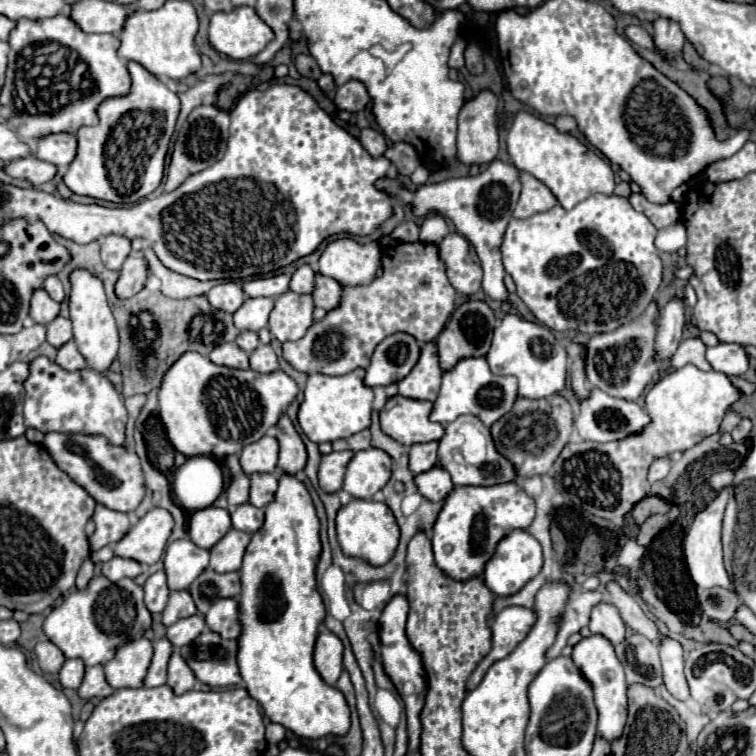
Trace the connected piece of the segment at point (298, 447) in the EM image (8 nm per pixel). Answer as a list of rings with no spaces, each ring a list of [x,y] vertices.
[[[283,413],[281,419],[275,425],[275,439],[279,441],[279,471],[281,473],[291,473],[295,475],[297,471],[301,471],[307,463],[307,453],[305,453],[305,445],[295,429],[295,425],[291,423],[291,419]]]

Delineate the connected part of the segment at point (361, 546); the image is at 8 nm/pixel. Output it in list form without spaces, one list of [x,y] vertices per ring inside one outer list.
[[[353,499],[339,509],[335,521],[337,521],[339,545],[345,555],[361,557],[369,561],[371,565],[383,565],[393,557],[397,541],[399,541],[399,527],[395,525],[395,517],[385,503]]]

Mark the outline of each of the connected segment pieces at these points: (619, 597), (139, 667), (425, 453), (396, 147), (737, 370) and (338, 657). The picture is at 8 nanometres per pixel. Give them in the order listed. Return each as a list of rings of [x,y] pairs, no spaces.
[[[615,581],[607,583],[607,595],[605,599],[609,603],[613,603],[619,609],[621,619],[637,633],[645,635],[649,641],[661,645],[661,633],[657,623],[645,615],[645,611],[641,609],[641,603],[637,599],[633,599],[629,593],[625,593]]]
[[[141,637],[139,641],[129,641],[117,649],[115,657],[105,663],[107,683],[113,689],[123,687],[143,687],[145,671],[149,669],[153,657],[153,645],[149,639]]]
[[[437,441],[415,443],[409,449],[409,469],[417,475],[429,471],[437,463]]]
[[[393,143],[387,147],[385,157],[391,161],[395,171],[403,177],[409,177],[421,163],[417,157],[417,151],[409,143]]]
[[[719,343],[707,349],[707,361],[725,375],[743,375],[749,369],[749,355],[739,343]]]
[[[321,631],[317,635],[313,663],[321,679],[329,685],[335,685],[343,671],[343,645],[335,633]]]

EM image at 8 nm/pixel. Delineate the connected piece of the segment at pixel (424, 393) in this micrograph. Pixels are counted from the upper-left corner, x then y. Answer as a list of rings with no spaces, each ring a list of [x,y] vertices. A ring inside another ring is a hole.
[[[429,341],[421,347],[421,355],[413,371],[397,383],[399,393],[409,399],[435,401],[437,391],[441,387],[441,375],[443,375],[443,369],[437,359],[437,345]]]

